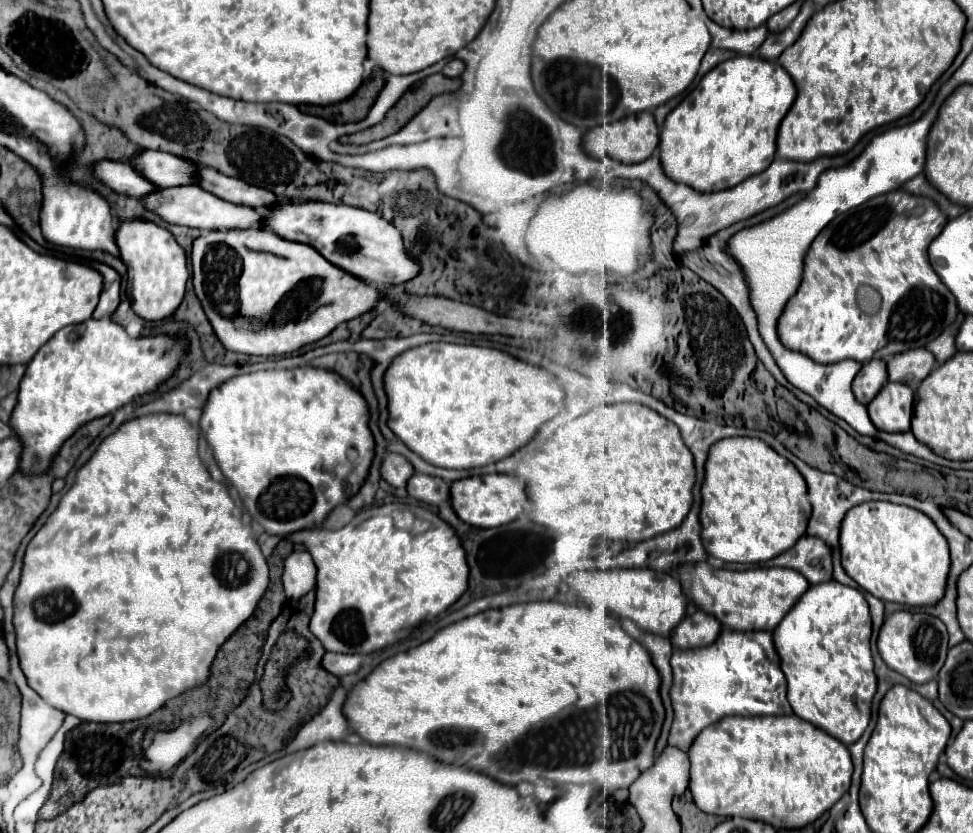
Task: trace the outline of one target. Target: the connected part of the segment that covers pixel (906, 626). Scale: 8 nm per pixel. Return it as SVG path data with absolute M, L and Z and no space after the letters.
M894 612L884 620L884 626L878 636L878 650L882 660L902 676L906 676L912 682L924 684L938 676L940 666L944 664L946 652L948 652L948 632L946 626L930 614L924 612Z

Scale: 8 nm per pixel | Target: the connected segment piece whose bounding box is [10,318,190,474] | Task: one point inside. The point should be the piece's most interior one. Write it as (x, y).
(88, 370)

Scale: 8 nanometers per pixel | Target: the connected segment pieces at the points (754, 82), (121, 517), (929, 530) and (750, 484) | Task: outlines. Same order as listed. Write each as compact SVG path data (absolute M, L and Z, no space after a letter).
M736 56L732 60L726 60L722 64L718 64L714 70L710 70L702 80L700 84L694 88L692 96L688 96L678 108L674 108L668 116L666 116L666 122L664 122L664 130L660 134L660 160L664 162L664 172L674 180L674 182L684 182L688 186L692 186L694 190L700 190L700 192L720 192L720 190L728 190L740 182L744 182L744 178L750 178L752 174L760 174L760 170L766 170L770 166L770 162L774 160L774 154L776 154L776 134L778 134L778 126L782 122L782 118L786 116L786 112L790 110L790 106L794 104L796 100L796 86L794 86L794 80L790 78L790 74L780 66L780 62L776 60L764 60L764 58L758 58L758 56Z
M150 414L124 422L114 434L102 440L94 456L78 470L74 486L62 496L56 512L30 540L24 554L24 570L14 598L14 626L18 636L20 666L28 684L50 704L66 714L88 722L128 722L146 718L170 698L204 684L218 648L246 622L256 610L258 600L268 588L268 564L252 536L252 526L242 522L242 510L232 502L226 484L214 482L198 456L198 430L176 414Z
M890 502L856 506L842 522L840 554L846 574L882 602L930 606L944 596L950 572L948 542L920 510Z
M724 438L716 442L708 454L706 478L702 486L702 542L710 556L724 562L756 564L766 562L786 550L790 550L804 534L812 516L812 504L808 500L808 486L796 466L782 454L772 450L760 438Z

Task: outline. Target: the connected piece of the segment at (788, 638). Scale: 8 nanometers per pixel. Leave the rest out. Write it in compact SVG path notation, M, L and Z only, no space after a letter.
M836 580L810 586L808 592L796 602L796 606L786 614L780 626L774 630L774 644L780 656L782 672L788 680L788 702L796 716L824 732L832 734L846 746L854 744L870 724L872 700L876 694L876 674L870 650L872 638L872 618L866 598L860 590L844 586Z

